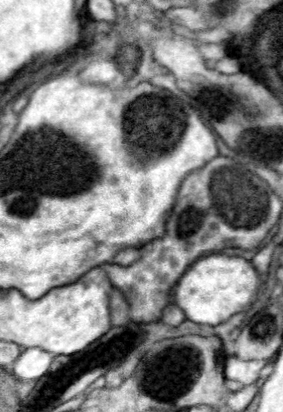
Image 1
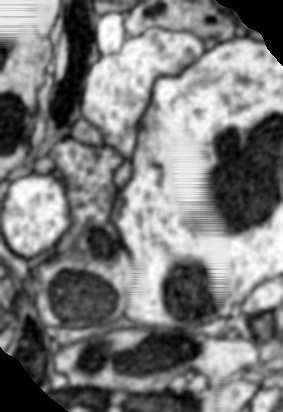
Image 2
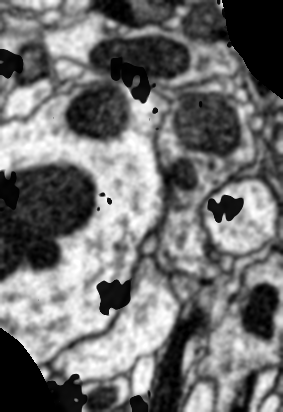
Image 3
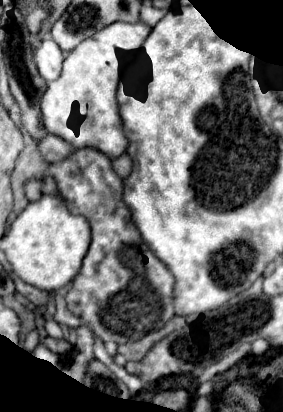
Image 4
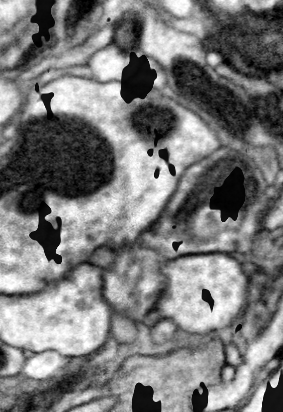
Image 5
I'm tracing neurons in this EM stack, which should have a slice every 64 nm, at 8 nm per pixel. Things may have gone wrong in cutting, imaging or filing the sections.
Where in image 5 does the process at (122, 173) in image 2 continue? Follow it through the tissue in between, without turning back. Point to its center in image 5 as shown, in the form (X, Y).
(102, 258)

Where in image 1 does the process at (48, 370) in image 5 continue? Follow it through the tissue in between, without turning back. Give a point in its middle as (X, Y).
(32, 363)

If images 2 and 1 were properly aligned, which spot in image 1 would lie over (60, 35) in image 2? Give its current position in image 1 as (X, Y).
(70, 399)

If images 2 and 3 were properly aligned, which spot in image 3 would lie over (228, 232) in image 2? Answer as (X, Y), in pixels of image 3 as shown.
(51, 173)

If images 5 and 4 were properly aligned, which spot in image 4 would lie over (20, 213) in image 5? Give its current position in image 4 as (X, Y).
(200, 106)

